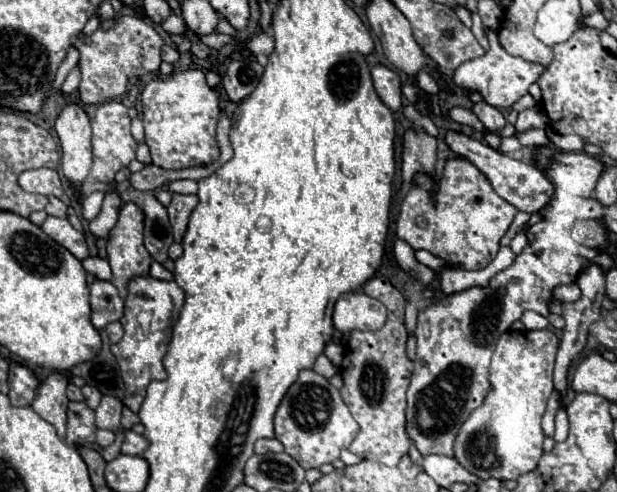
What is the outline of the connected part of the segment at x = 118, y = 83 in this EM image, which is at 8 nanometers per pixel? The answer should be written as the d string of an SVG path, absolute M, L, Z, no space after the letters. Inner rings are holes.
M113 17L99 25L91 35L79 33L73 47L79 51L79 99L83 105L101 105L111 99L119 99L127 93L127 79L155 73L161 65L163 37L150 23L139 17Z

